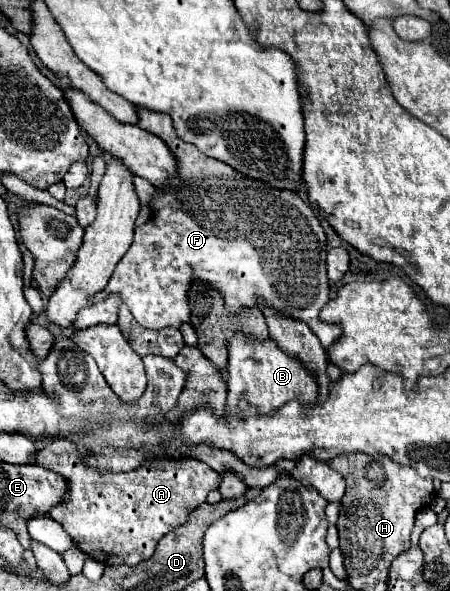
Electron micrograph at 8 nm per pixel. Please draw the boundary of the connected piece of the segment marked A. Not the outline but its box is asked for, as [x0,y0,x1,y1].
[36,440,222,566]

